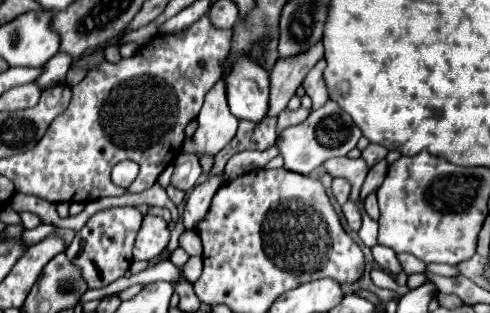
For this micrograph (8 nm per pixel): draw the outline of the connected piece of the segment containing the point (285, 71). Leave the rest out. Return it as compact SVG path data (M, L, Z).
M322 41L312 45L308 51L280 59L276 67L270 71L270 111L268 117L276 117L282 109L286 109L290 97L296 93L308 71L324 57Z

